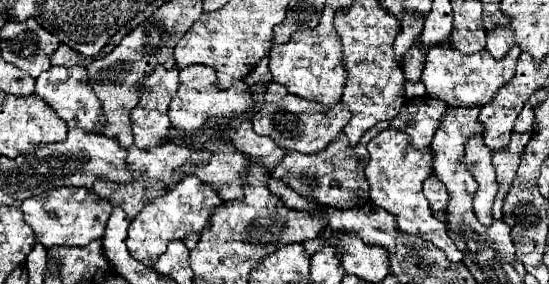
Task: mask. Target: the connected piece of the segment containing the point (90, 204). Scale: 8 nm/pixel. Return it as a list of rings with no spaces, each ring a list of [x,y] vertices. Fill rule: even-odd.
[[[63,186],[27,198],[21,204],[25,222],[33,228],[37,240],[43,246],[85,246],[105,234],[105,224],[111,214],[111,202],[95,196],[85,188]]]

